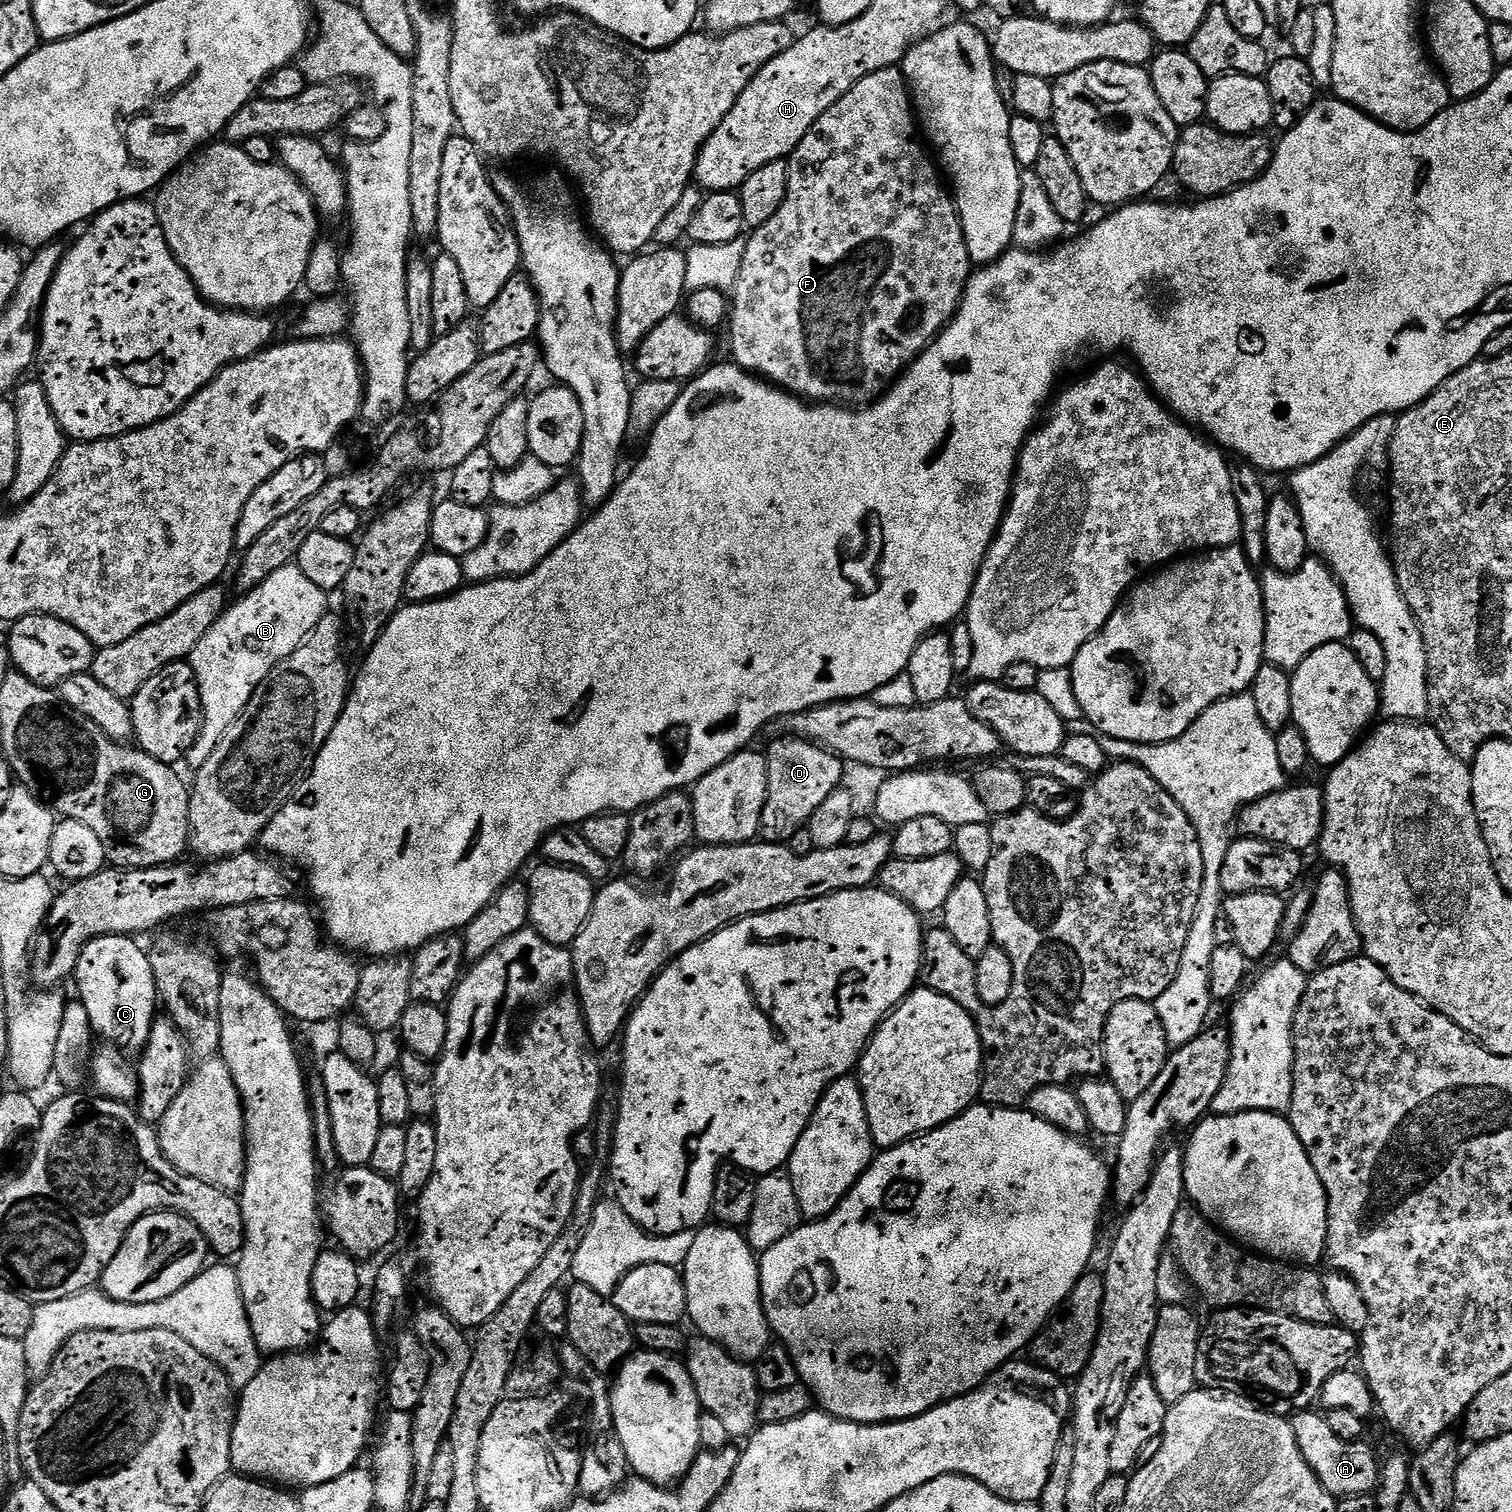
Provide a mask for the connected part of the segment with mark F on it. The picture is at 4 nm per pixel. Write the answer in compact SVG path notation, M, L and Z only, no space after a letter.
M899 67L883 68L874 74L866 74L866 78L859 80L845 96L838 98L838 102L834 102L834 106L830 106L830 110L826 110L826 114L822 114L814 126L810 126L806 138L802 138L800 145L787 157L786 198L782 206L778 206L778 214L774 214L774 218L770 218L770 222L761 228L755 229L751 233L752 237L747 237L736 285L730 289L730 323L727 328L732 335L731 359L745 372L753 373L808 402L879 400L900 373L933 344L940 331L956 315L964 285L974 265L968 258L953 193L946 187L938 171L937 161L930 155L929 149L916 141L916 132L918 136L918 117L903 71Z

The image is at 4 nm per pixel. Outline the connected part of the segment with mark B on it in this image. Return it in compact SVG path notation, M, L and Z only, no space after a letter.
M295 563L282 566L282 570L274 570L274 574L266 578L266 582L262 582L252 592L243 593L239 599L233 608L232 605L225 607L218 622L214 622L214 626L206 630L198 646L194 646L190 657L192 673L196 676L196 685L200 691L202 713L200 733L186 757L186 764L192 770L202 767L206 758L210 758L214 746L218 746L218 738L222 738L222 734L230 730L238 714L242 714L242 710L250 702L254 690L268 677L270 670L274 670L276 663L294 654L298 642L302 642L302 638L306 638L306 634L310 634L310 630L314 630L314 626L318 626L318 622L329 611L329 597L321 588L314 586L314 582L310 582L310 578L306 578L306 574L302 574Z

